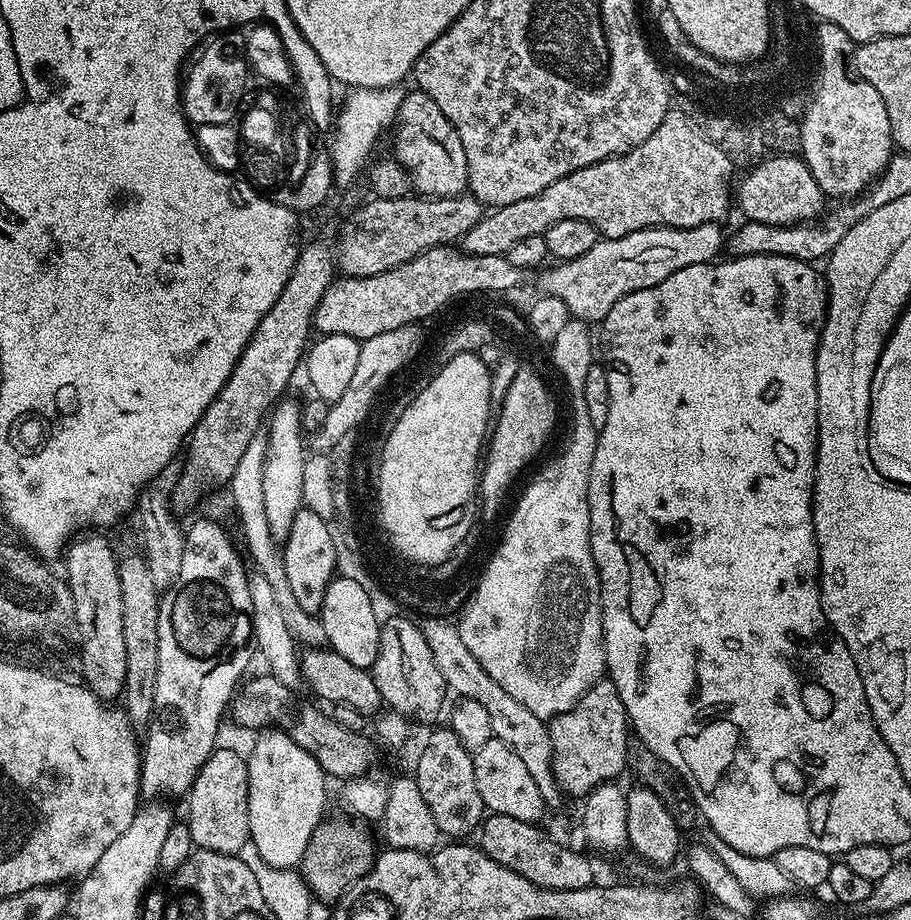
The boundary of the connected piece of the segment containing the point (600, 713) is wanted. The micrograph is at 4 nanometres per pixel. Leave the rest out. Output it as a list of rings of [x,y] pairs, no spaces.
[[[600,680],[570,711],[553,716],[548,730],[553,743],[553,776],[561,793],[587,797],[599,784],[615,781],[616,775],[625,771],[630,725],[622,698],[612,680]]]

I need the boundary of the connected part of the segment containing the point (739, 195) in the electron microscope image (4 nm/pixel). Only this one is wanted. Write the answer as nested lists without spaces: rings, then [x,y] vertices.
[[[772,154],[749,167],[748,173],[740,180],[740,185],[734,188],[734,204],[741,208],[747,219],[754,222],[766,222],[774,226],[783,224],[807,224],[819,217],[826,208],[826,197],[824,191],[814,182],[814,174],[810,174],[808,165],[804,163],[799,155]]]

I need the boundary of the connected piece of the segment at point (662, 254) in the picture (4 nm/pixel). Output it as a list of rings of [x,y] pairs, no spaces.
[[[715,223],[693,228],[647,228],[622,238],[597,239],[581,258],[545,269],[541,273],[540,290],[565,302],[573,319],[590,324],[603,321],[615,302],[626,298],[626,294],[658,286],[658,282],[670,278],[670,274],[686,266],[715,261],[721,255],[720,247],[723,249],[726,244],[726,232],[720,227],[719,223]]]

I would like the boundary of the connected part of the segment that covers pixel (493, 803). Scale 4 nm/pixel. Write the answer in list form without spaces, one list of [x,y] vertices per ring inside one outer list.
[[[495,738],[488,740],[486,746],[472,752],[472,761],[476,767],[478,794],[482,794],[482,802],[489,813],[518,818],[518,822],[540,822],[546,812],[542,794],[538,792],[537,783],[534,782],[534,777],[527,770],[525,763],[506,742]]]

